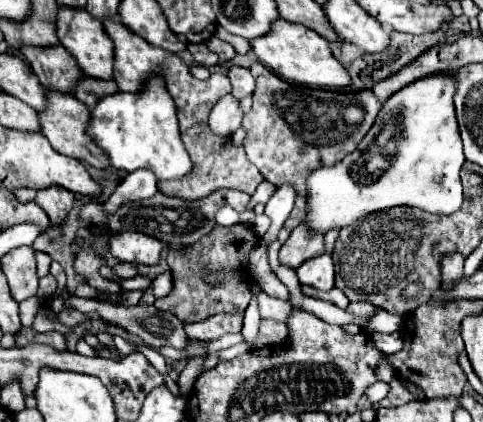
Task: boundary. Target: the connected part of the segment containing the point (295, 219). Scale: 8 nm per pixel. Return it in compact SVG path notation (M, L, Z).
M297 196L295 198L295 208L291 210L291 214L289 214L289 218L287 218L287 222L285 222L285 226L287 228L297 228L301 222L303 222L303 218L305 218L305 198L303 196Z

